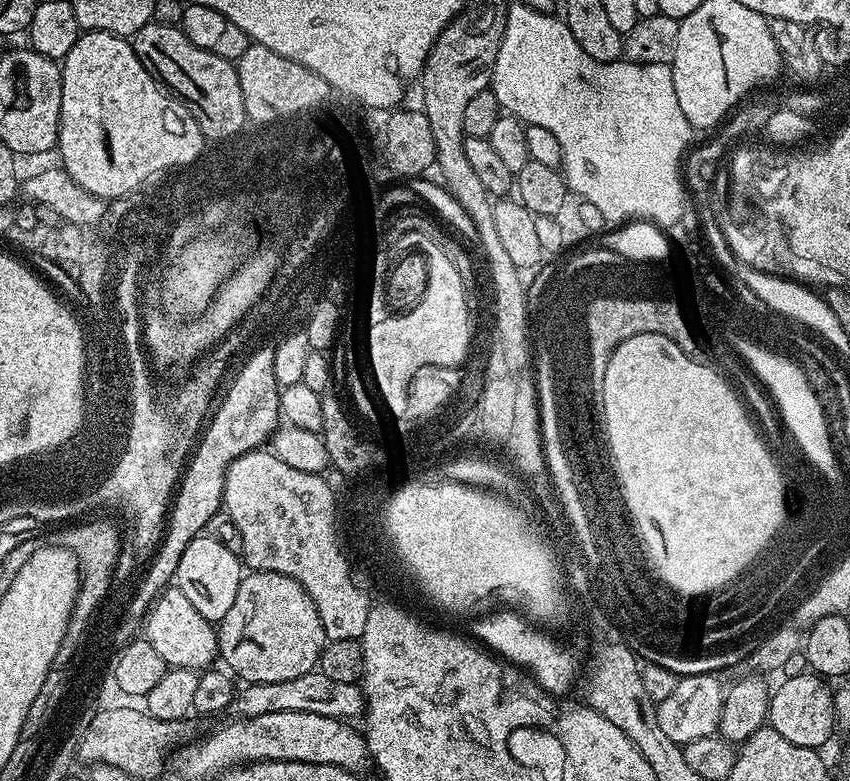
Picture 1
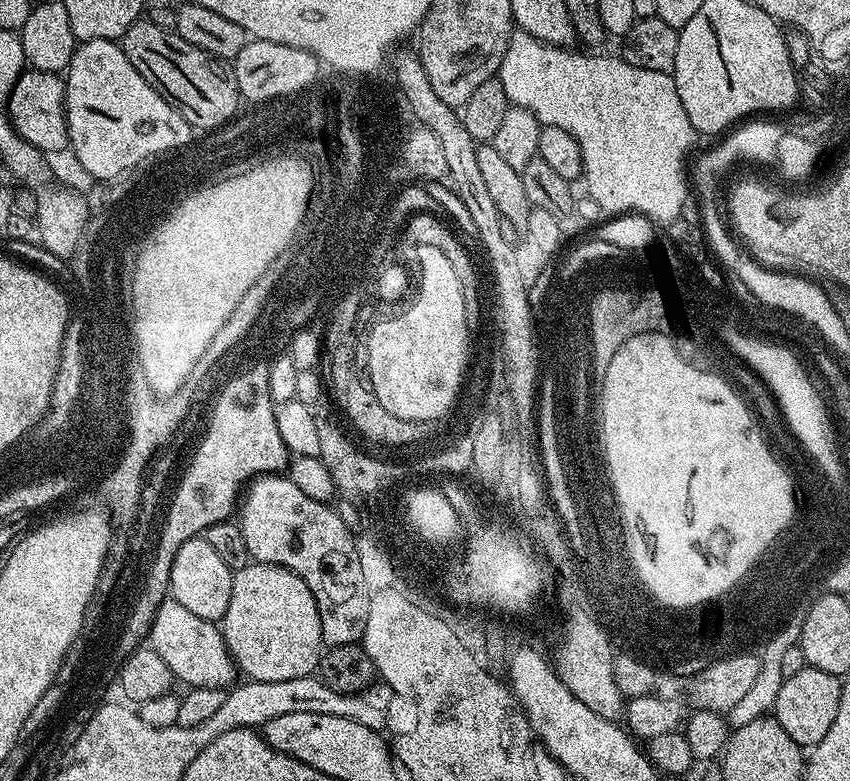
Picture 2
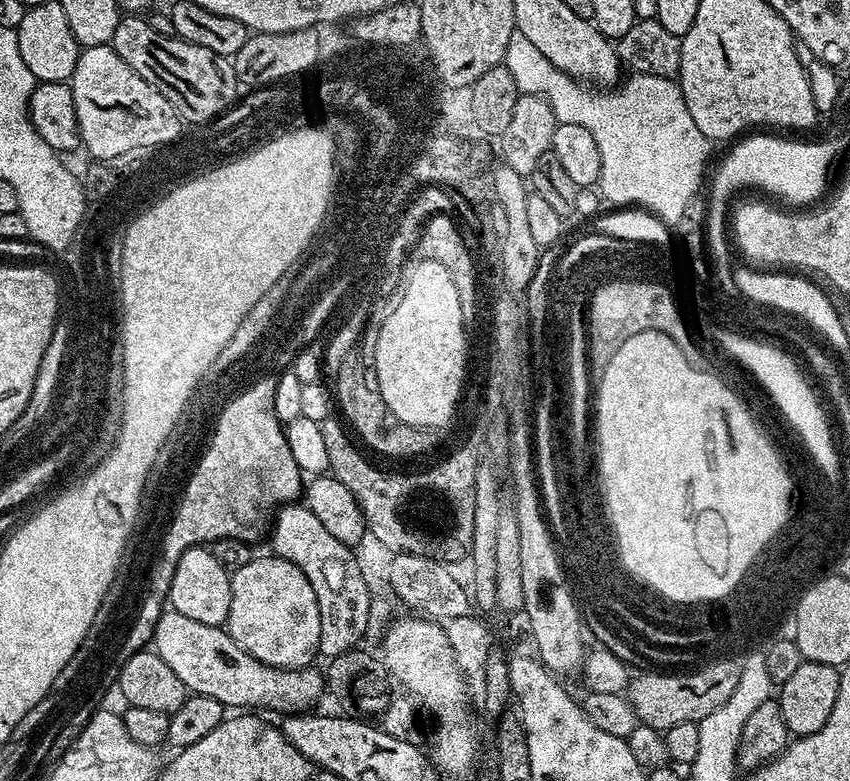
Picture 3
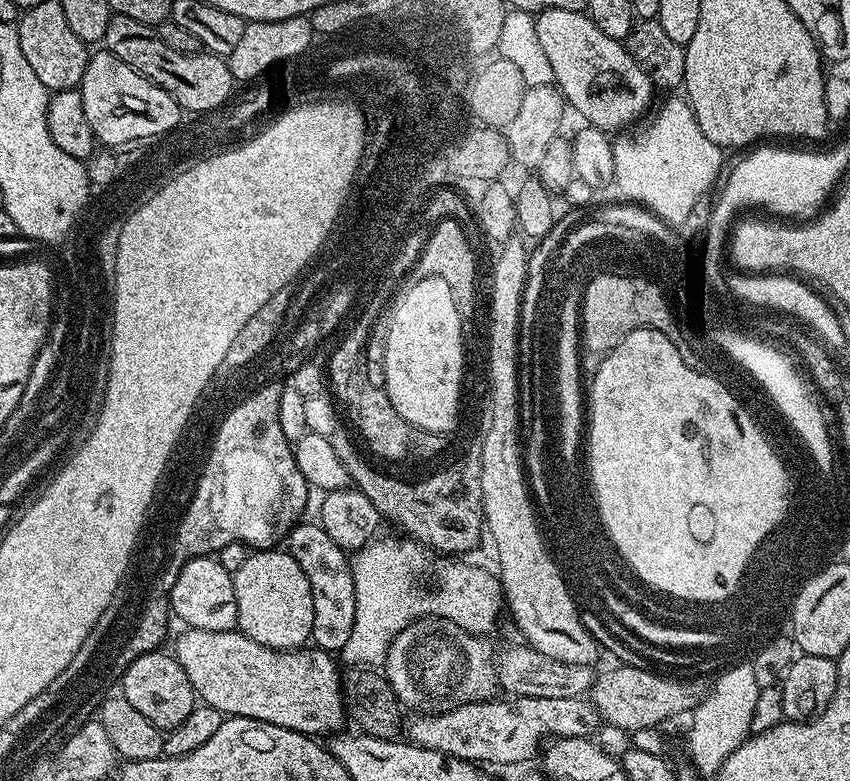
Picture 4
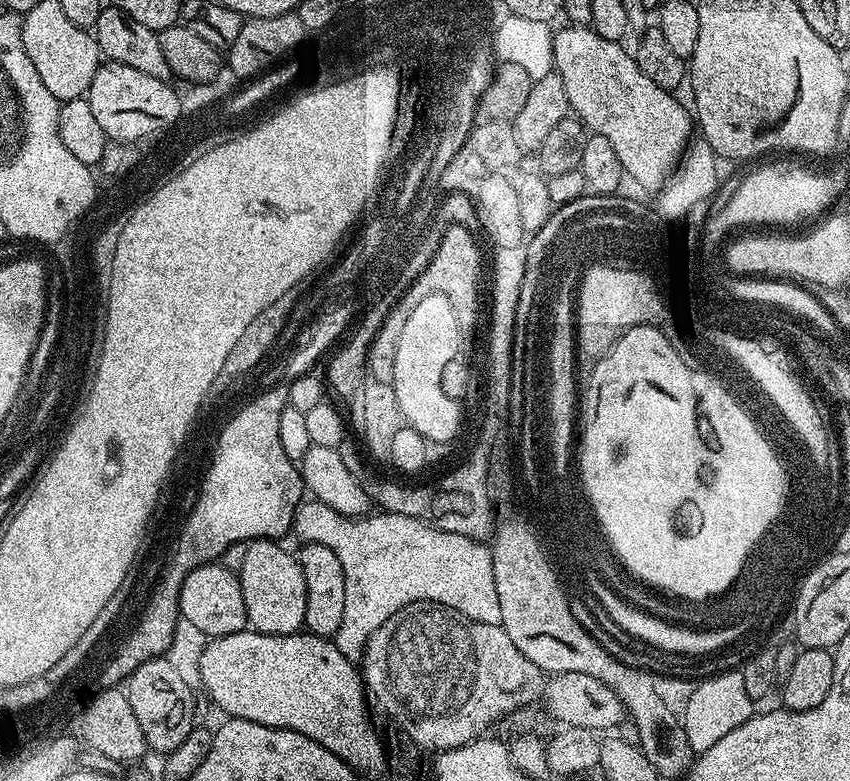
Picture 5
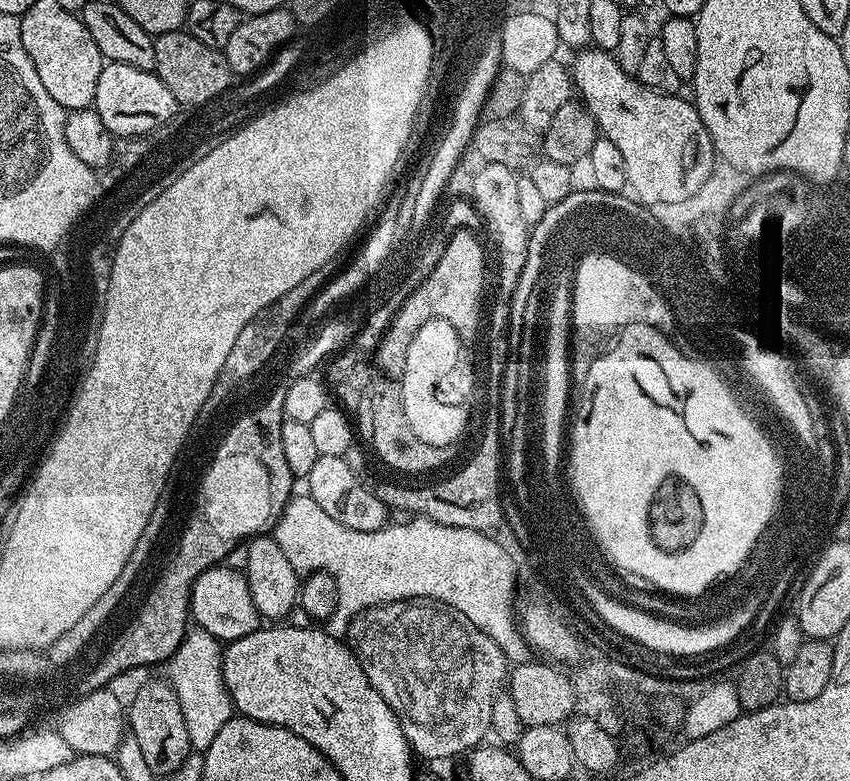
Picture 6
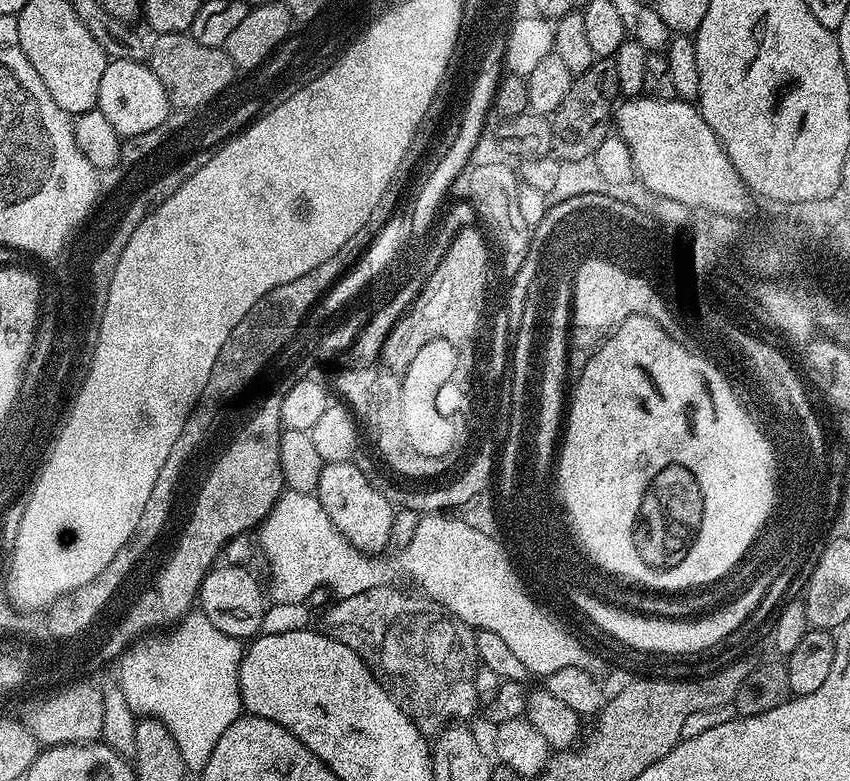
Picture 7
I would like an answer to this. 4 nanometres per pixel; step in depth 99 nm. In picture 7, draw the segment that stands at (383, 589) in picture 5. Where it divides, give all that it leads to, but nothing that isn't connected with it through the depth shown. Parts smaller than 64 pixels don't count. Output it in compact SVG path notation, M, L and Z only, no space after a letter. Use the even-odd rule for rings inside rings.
M285 491L258 529L258 548L268 559L272 575L270 596L275 603L305 602L314 590L327 588L333 597L345 600L377 587L376 564L367 552L357 550L330 522L319 495ZM424 514L417 520L420 521L404 548L400 564L423 595L438 601L469 628L497 636L526 671L540 678L567 667L595 669L597 653L589 650L579 635L571 636L536 605L537 597L528 593L522 582L517 582L508 559L492 540L474 526L466 526L466 522L449 516Z

